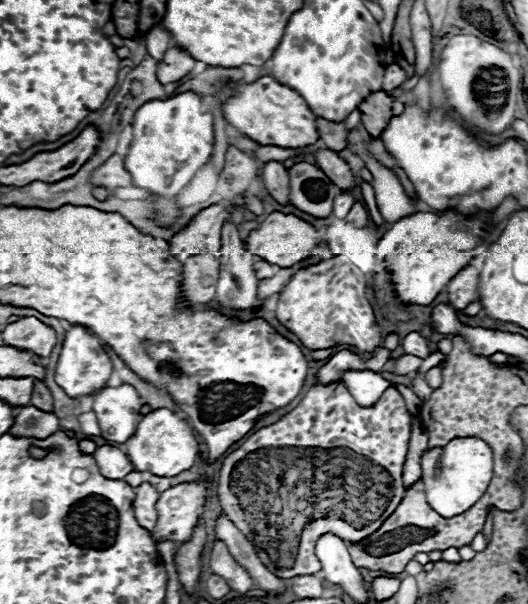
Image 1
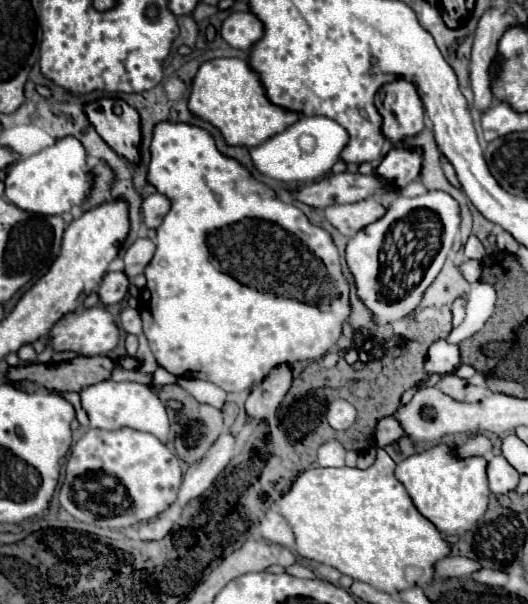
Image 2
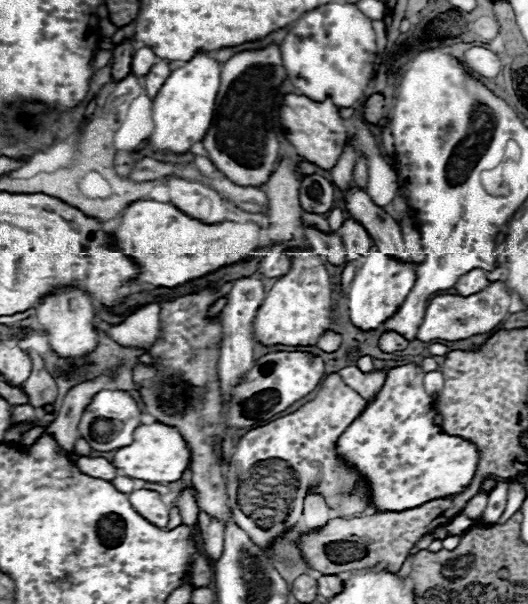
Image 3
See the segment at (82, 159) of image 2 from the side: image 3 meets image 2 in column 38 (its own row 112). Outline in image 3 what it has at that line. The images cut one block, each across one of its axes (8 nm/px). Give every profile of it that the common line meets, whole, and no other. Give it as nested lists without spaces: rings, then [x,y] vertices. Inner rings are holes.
[[[196,54],[186,66],[174,70],[166,84],[160,88],[158,96],[152,100],[152,120],[154,132],[148,138],[150,146],[158,152],[186,154],[192,144],[200,142],[212,122],[214,102],[220,86],[220,64],[210,58],[210,54]]]

